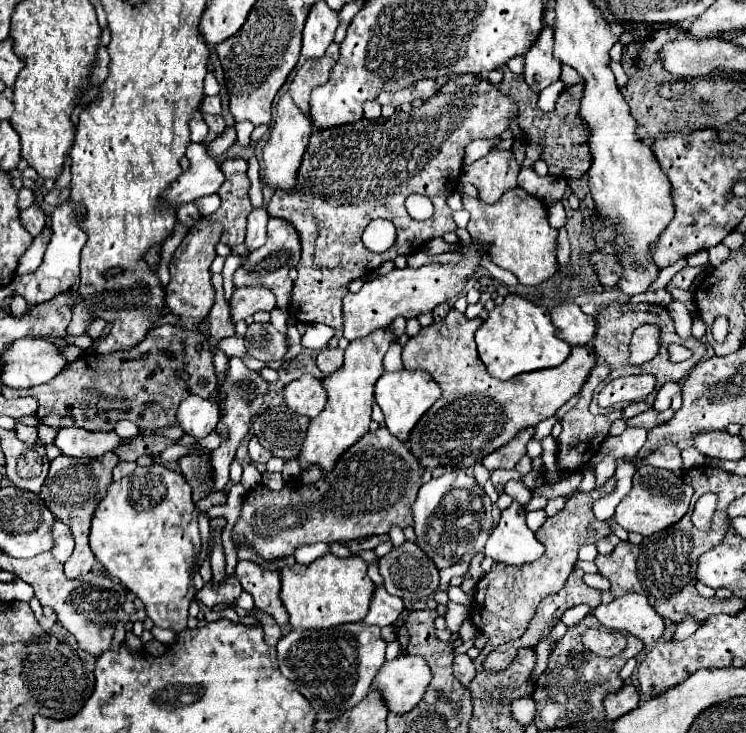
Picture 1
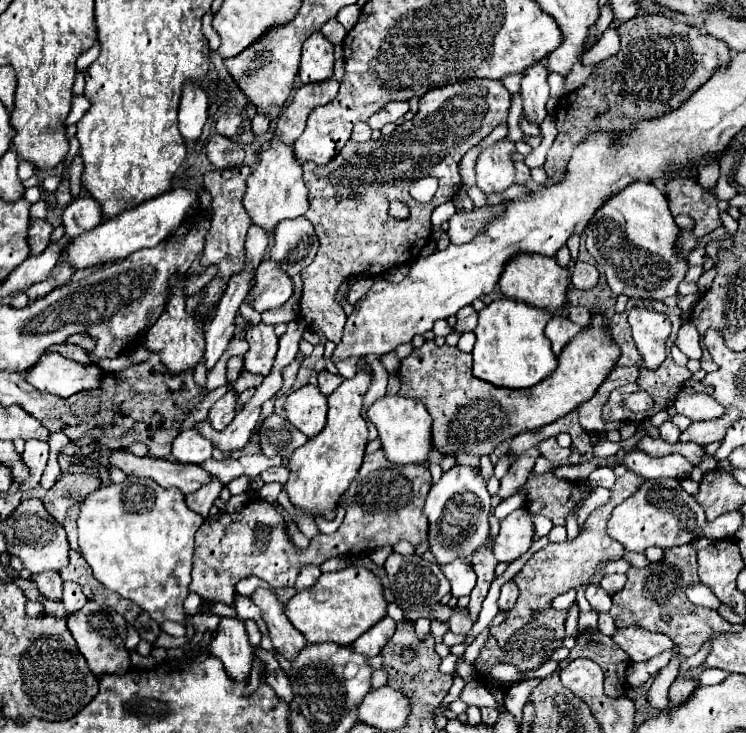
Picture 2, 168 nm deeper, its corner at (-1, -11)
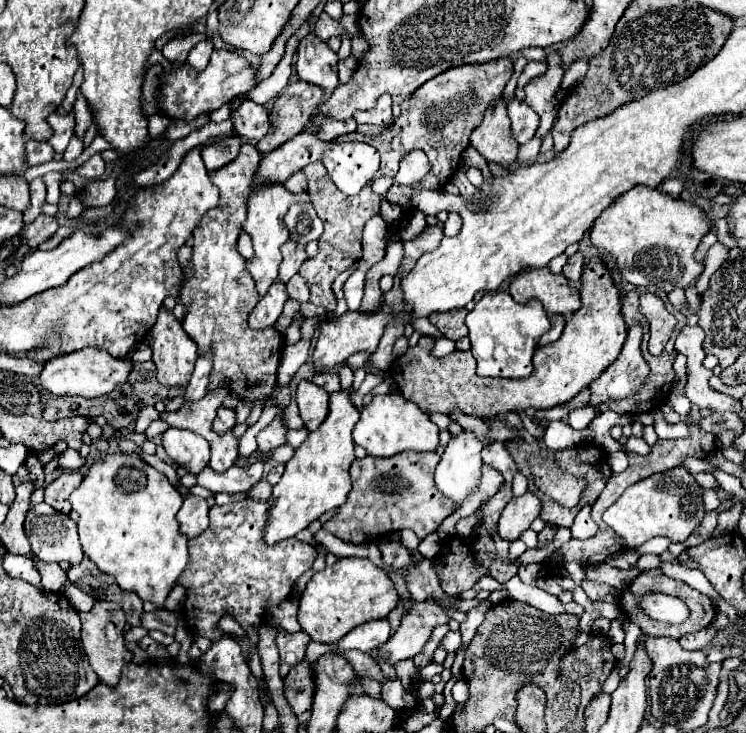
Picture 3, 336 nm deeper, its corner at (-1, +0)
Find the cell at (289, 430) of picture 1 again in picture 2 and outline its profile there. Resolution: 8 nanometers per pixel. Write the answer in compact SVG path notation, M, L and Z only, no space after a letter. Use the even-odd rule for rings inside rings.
M270 414L260 426L260 446L266 456L282 454L284 458L288 458L296 448L304 446L306 442L308 436L304 436L286 418L278 414Z

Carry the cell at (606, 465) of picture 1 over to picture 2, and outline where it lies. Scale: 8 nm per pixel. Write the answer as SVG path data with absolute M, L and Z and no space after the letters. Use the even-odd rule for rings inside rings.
M592 488L590 496L584 500L582 508L578 510L578 528L580 528L580 530L582 530L582 526L584 526L584 520L590 516L590 512L596 510L598 506L606 504L608 498L610 498L610 490L606 490L606 488Z

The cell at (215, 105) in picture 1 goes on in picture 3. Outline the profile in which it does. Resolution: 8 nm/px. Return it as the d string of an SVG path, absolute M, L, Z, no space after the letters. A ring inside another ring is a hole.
M246 99L232 115L232 125L234 125L234 131L240 135L240 137L248 137L248 139L254 139L254 141L260 141L270 125L268 125L268 111L266 107L262 105L256 105L254 101Z

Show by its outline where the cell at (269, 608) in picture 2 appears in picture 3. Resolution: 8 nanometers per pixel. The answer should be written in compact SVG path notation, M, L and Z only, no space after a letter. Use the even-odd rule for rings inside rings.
M278 629L276 633L276 645L280 649L280 675L284 677L294 665L298 665L304 659L306 645L310 643L308 633L298 631L298 633L288 633L284 629Z

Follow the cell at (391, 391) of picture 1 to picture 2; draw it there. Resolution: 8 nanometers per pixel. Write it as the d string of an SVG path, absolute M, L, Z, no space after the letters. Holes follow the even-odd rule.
M384 396L368 408L368 420L378 430L380 448L392 464L422 464L428 462L432 452L432 416L420 400L404 396Z

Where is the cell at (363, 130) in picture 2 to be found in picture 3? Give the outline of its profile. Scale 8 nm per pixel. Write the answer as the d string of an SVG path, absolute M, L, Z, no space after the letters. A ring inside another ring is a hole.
M320 119L320 137L322 139L334 139L334 137L340 137L340 135L346 135L346 133L352 133L356 131L358 123L356 119L350 119L350 121L330 121L330 119Z

